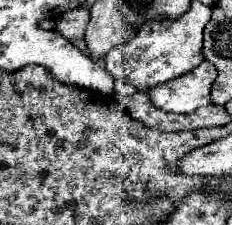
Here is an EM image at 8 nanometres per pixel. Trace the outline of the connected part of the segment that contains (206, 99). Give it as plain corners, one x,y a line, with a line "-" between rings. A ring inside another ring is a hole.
208,61
164,85
150,87
146,93
154,107
168,113
192,113
210,103
210,87
216,79
216,67

